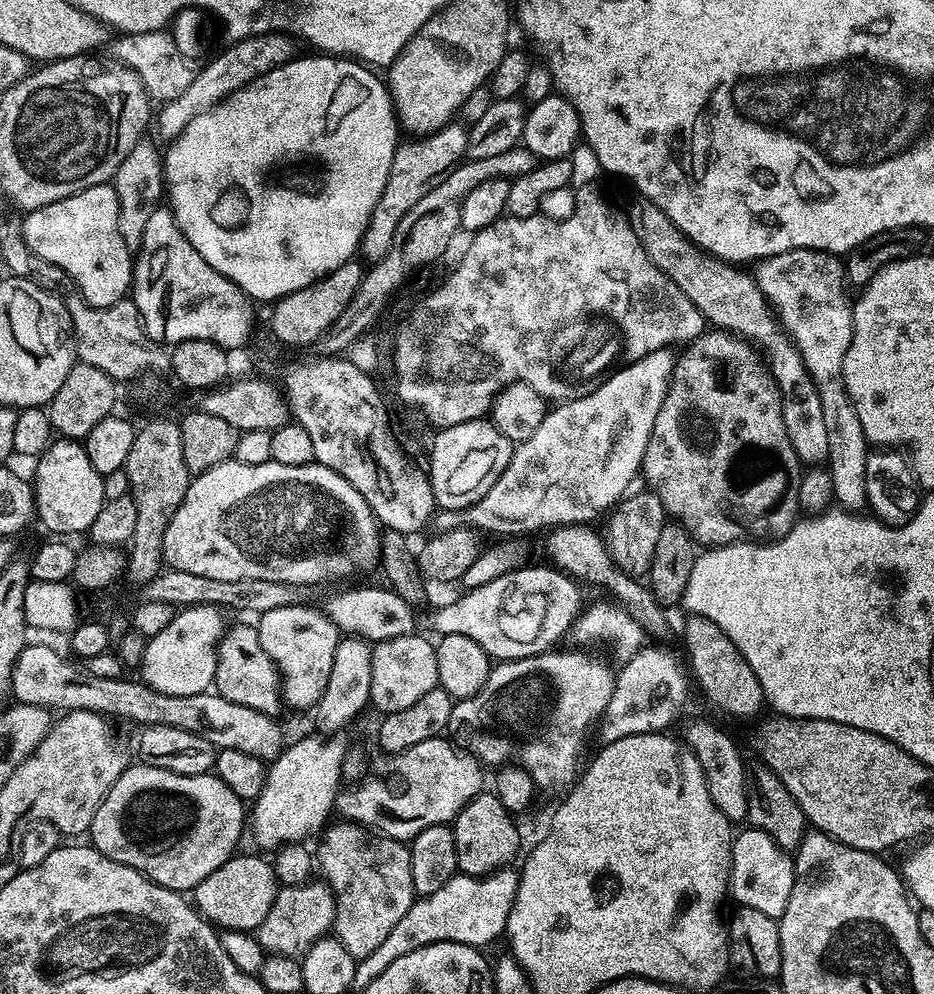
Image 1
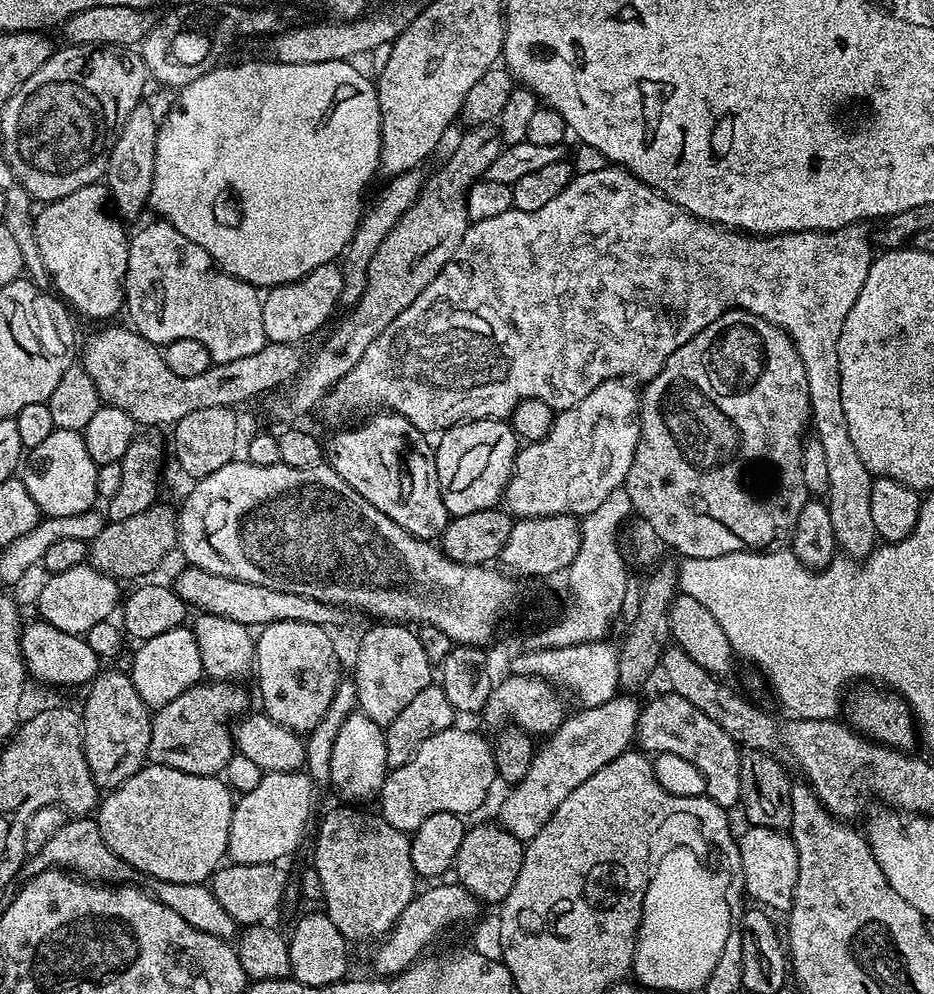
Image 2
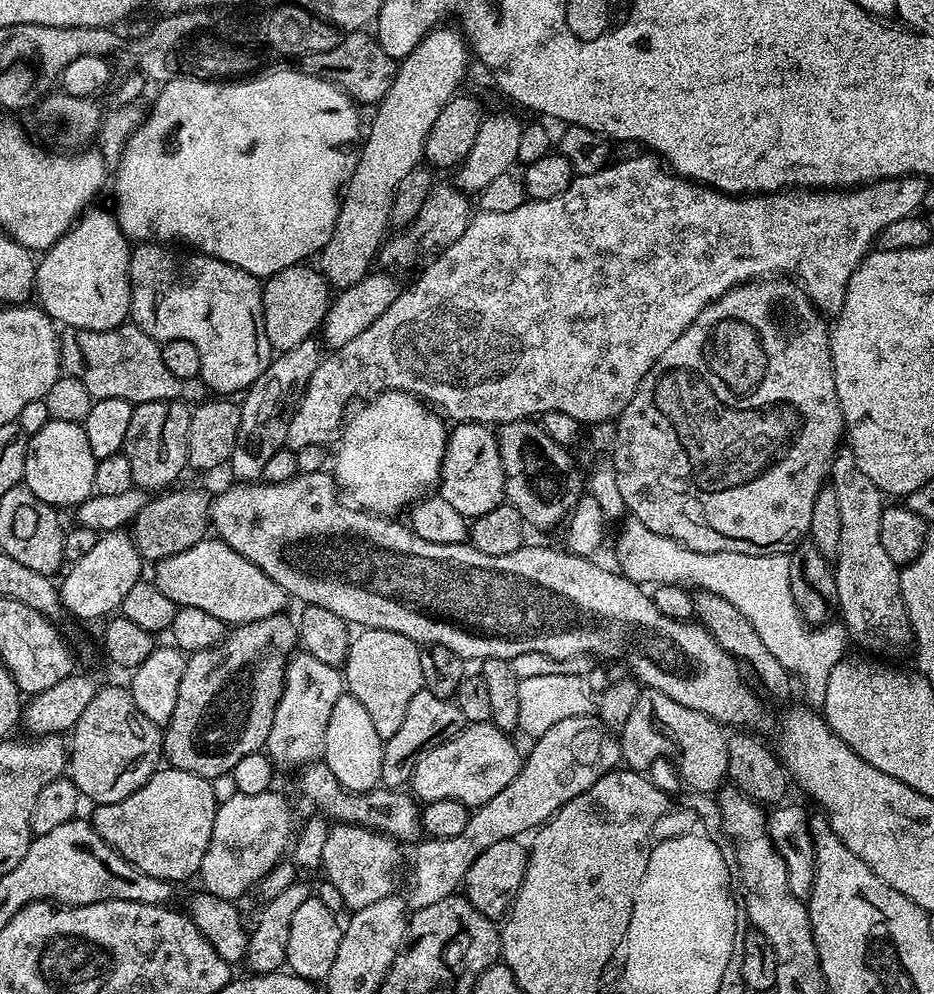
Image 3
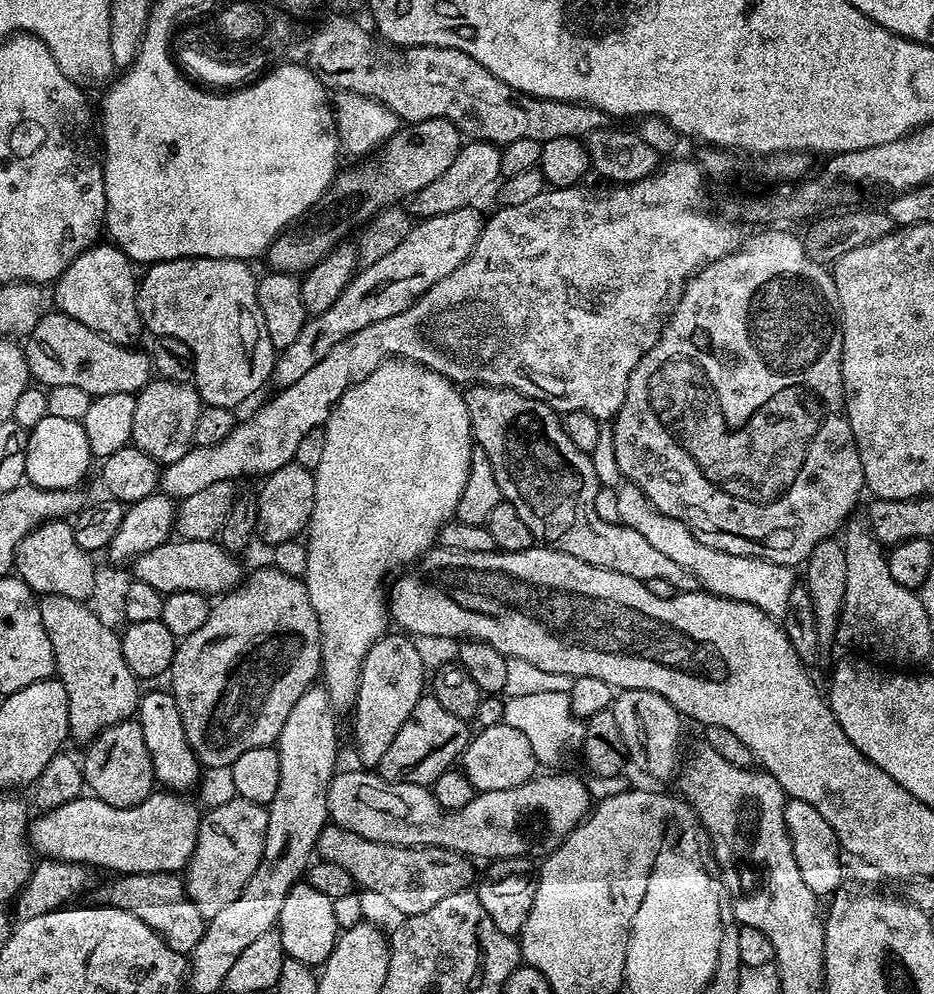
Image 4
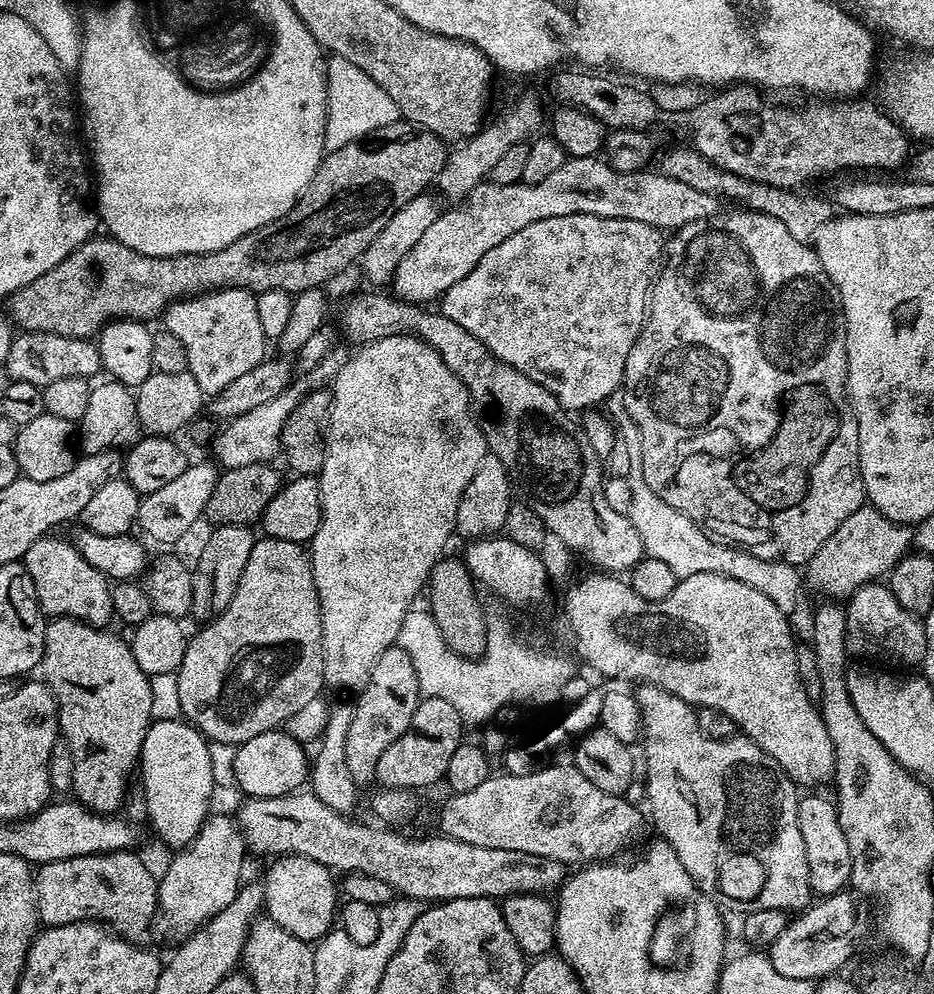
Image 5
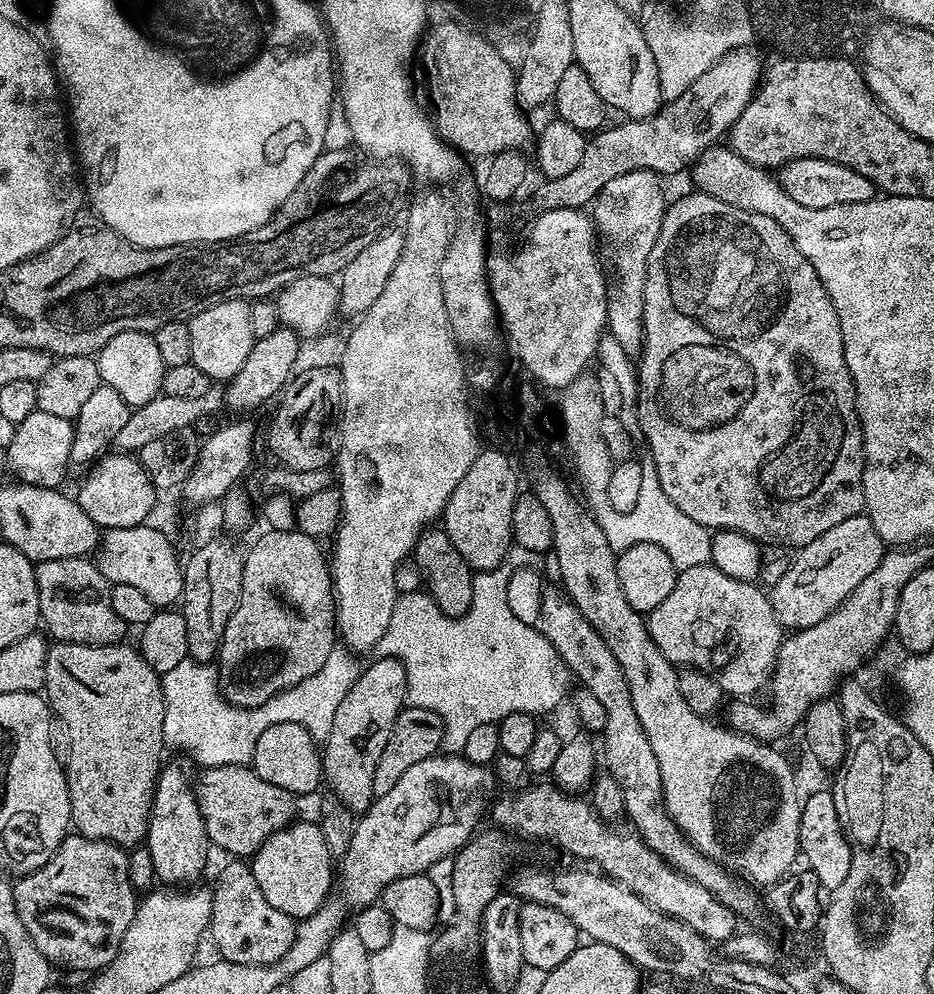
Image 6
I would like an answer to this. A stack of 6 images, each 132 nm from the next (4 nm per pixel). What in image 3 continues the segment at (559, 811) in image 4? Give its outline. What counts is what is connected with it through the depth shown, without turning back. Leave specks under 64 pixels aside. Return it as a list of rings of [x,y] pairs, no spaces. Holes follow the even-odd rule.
[[[323,760],[312,761],[299,772],[298,784],[301,792],[327,819],[337,823],[356,824],[391,836],[404,842],[419,835],[419,805],[409,794],[400,790],[375,788],[367,792],[351,792],[336,780]]]

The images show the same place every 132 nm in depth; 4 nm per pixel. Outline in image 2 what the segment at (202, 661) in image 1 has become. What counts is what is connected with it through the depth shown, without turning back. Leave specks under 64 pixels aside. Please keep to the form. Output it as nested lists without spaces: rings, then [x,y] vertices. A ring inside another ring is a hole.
[[[181,626],[174,630],[166,630],[166,634],[158,634],[158,638],[150,638],[135,649],[134,666],[130,677],[142,702],[149,709],[155,710],[174,702],[178,694],[187,688],[201,683],[204,676],[202,654],[198,654],[198,642],[194,638],[191,627]]]

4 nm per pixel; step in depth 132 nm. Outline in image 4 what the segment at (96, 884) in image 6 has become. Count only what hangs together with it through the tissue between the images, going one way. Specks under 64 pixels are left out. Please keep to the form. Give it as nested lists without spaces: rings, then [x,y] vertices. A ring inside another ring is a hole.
[[[147,872],[146,874],[123,874],[112,878],[97,890],[96,896],[101,905],[109,908],[130,910],[138,914],[146,926],[150,926],[168,943],[170,950],[191,954],[204,932],[206,917],[200,913],[198,906],[188,897],[183,879],[174,872]]]

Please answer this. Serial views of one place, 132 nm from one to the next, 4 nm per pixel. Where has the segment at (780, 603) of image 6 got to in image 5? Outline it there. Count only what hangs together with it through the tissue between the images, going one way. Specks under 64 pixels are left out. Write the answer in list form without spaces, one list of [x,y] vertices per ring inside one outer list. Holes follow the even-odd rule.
[[[865,506],[854,510],[838,530],[834,530],[832,537],[814,554],[814,558],[809,560],[806,565],[806,584],[816,592],[821,592],[824,598],[831,598],[833,601],[840,602],[852,596],[864,584],[870,584],[887,577],[903,556],[909,555],[910,549],[914,544],[914,532],[909,525],[895,524],[886,514],[882,514],[878,509]]]

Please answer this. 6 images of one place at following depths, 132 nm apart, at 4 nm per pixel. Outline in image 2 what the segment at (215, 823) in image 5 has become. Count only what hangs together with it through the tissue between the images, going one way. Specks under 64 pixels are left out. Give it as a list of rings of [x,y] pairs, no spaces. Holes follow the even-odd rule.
[[[301,770],[288,773],[265,772],[258,787],[243,793],[235,801],[230,818],[230,838],[227,859],[234,864],[275,864],[284,859],[299,846],[308,832],[312,811],[316,808],[317,785],[313,784],[309,773]]]

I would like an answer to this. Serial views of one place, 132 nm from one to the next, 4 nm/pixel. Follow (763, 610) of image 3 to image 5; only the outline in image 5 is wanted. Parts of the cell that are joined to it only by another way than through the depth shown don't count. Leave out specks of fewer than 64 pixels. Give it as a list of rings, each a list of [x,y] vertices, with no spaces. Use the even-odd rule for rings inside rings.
[[[638,442],[626,443],[626,454],[630,454],[627,479],[633,492],[630,515],[647,555],[658,558],[658,562],[666,562],[666,566],[670,566],[670,570],[674,570],[678,578],[699,572],[738,578],[738,582],[746,582],[746,586],[762,590],[762,594],[766,594],[774,602],[774,606],[778,606],[778,610],[791,613],[791,608],[800,600],[800,584],[802,588],[802,572],[797,565],[758,558],[732,544],[721,544],[690,518],[686,518],[686,514],[674,510],[674,506],[667,502],[662,502],[662,498],[658,498],[658,494],[654,494],[654,490],[646,486],[646,478],[642,474],[642,446]]]

